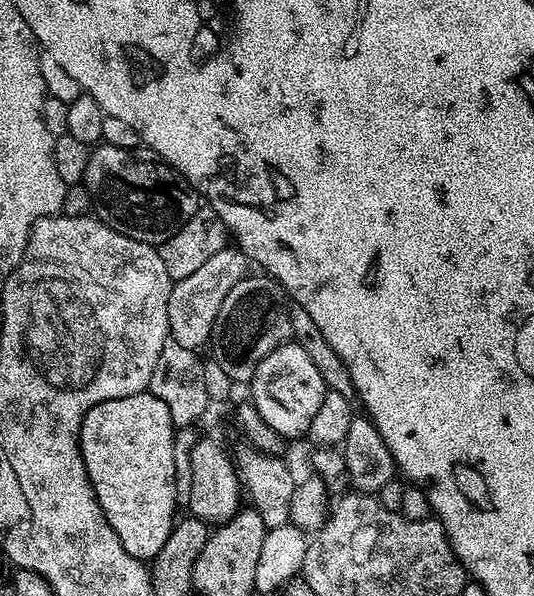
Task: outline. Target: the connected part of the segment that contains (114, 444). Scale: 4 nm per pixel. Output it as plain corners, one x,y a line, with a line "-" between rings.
149,392
105,400
89,408
81,424
79,447
85,460
85,472
93,484
93,492
101,504
105,520
109,520
113,532
117,532
117,540
121,540
125,552
134,558
154,560
161,548
165,548
165,540
169,540
169,532
177,521
177,488
173,464
176,429
169,416
169,407

